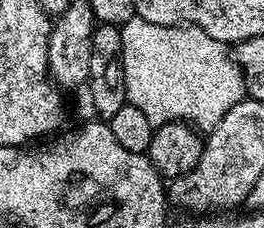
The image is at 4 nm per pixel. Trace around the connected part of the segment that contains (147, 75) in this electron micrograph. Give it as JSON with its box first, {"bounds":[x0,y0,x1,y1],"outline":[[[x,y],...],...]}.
{"bounds":[121,17,246,133],"outline":[[[132,17],[121,28],[122,67],[128,102],[140,108],[151,125],[186,121],[196,130],[208,133],[239,101],[246,96],[246,85],[239,65],[228,46],[193,25],[163,25],[149,23],[140,17]]]}

